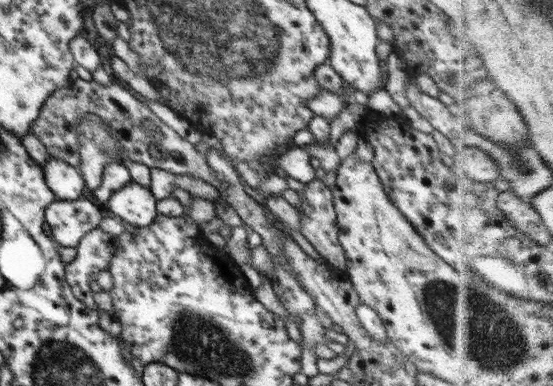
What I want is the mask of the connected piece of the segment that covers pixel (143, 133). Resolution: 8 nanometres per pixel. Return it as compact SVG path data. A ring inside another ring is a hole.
M70 79L66 85L48 96L40 110L40 115L31 125L31 131L45 145L50 156L78 168L81 159L79 123L82 121L82 116L87 113L94 113L108 124L111 134L119 141L121 155L126 160L175 175L194 176L220 190L216 173L208 166L206 158L196 150L195 145L190 144L174 129L168 127L144 102L136 99L127 87L122 86L117 80L113 80L108 86L103 86L94 80Z

